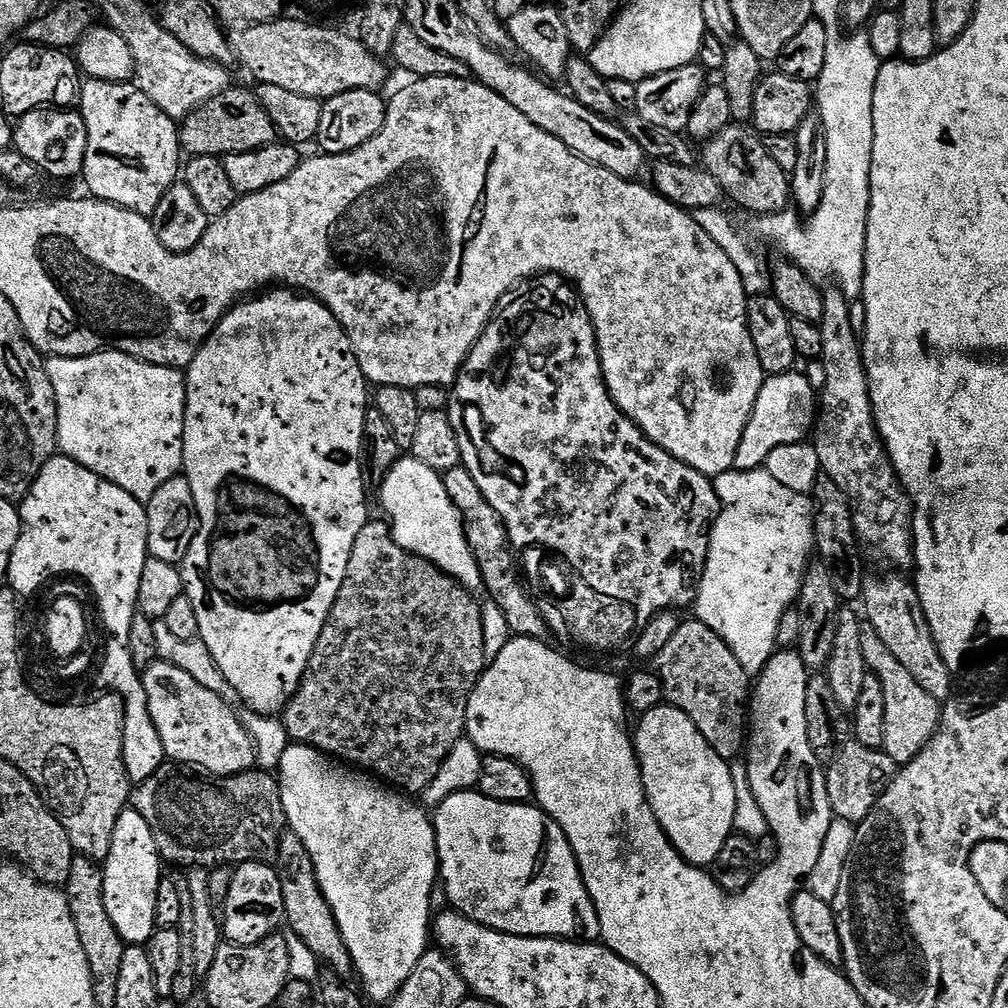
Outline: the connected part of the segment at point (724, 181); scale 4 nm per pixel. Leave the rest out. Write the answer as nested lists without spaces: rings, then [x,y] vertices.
[[[729,126],[721,130],[714,138],[703,141],[702,148],[704,148],[704,160],[702,160],[702,166],[710,174],[714,174],[714,178],[718,178],[718,186],[722,186],[725,197],[727,197],[729,201],[732,199],[738,207],[745,208],[748,212],[753,212],[753,217],[772,216],[775,212],[783,212],[789,207],[792,198],[792,182],[789,173],[784,172],[782,166],[778,166],[778,162],[774,162],[774,158],[770,158],[770,154],[766,151],[763,139],[761,139],[755,131],[749,130],[749,132],[747,132],[746,129],[748,128],[744,126]]]

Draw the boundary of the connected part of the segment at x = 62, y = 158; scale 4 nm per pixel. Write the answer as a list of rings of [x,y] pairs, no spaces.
[[[41,110],[38,112],[31,112],[25,116],[19,117],[14,124],[14,148],[15,151],[21,152],[31,164],[35,164],[41,173],[44,172],[48,176],[57,176],[60,180],[68,180],[71,176],[79,177],[84,171],[84,163],[86,162],[86,122],[80,117],[79,111],[76,110]]]

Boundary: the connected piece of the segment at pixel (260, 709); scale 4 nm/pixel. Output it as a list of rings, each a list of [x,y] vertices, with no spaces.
[[[287,286],[273,287],[229,310],[205,338],[194,362],[188,364],[184,385],[186,410],[182,474],[190,482],[190,490],[194,490],[194,506],[200,519],[198,534],[180,568],[184,595],[190,598],[198,617],[198,639],[204,643],[206,650],[210,650],[229,689],[237,692],[244,699],[245,706],[253,708],[256,716],[276,716],[283,713],[300,689],[310,654],[314,654],[322,626],[326,626],[330,610],[338,598],[338,590],[342,590],[350,550],[354,550],[354,538],[358,538],[362,526],[370,519],[368,508],[364,505],[366,493],[360,465],[364,458],[364,419],[370,407],[370,385],[364,379],[350,338],[338,318],[330,314],[321,300]]]

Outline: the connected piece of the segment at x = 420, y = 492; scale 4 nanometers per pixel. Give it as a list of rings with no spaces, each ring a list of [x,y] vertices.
[[[401,458],[390,474],[386,474],[378,499],[384,507],[383,515],[392,529],[394,542],[398,542],[402,550],[438,566],[468,591],[478,592],[483,589],[481,571],[478,570],[478,562],[466,538],[464,523],[454,502],[450,502],[450,494],[446,494],[441,473],[430,470],[430,466],[417,460]]]

